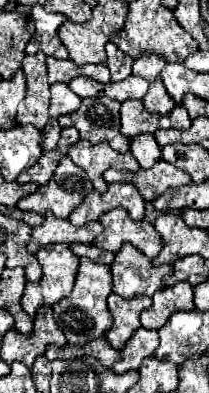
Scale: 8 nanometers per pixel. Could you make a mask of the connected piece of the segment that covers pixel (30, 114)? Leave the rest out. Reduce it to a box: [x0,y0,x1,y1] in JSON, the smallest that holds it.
[17,52,49,128]

